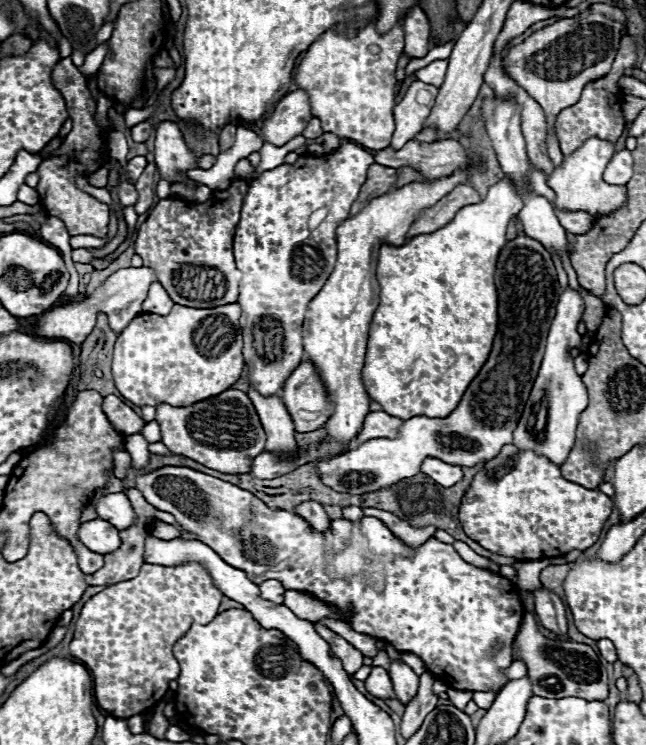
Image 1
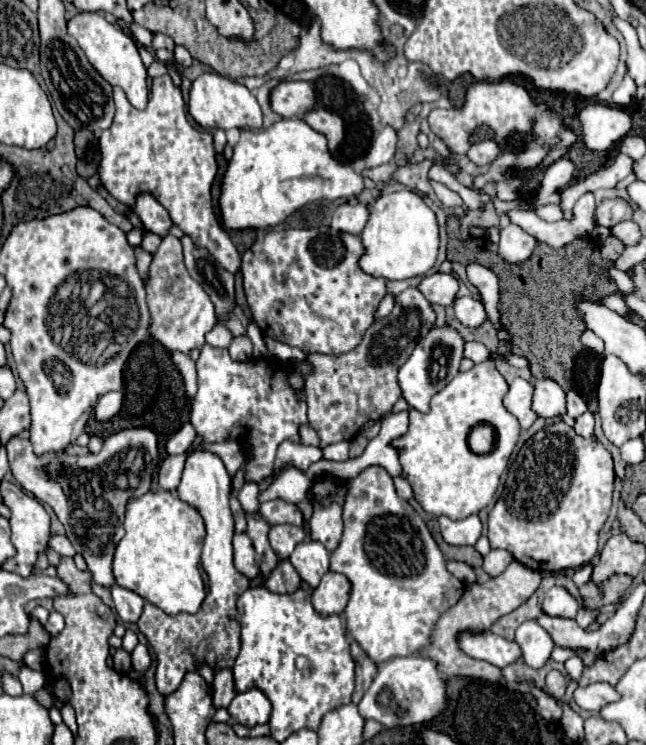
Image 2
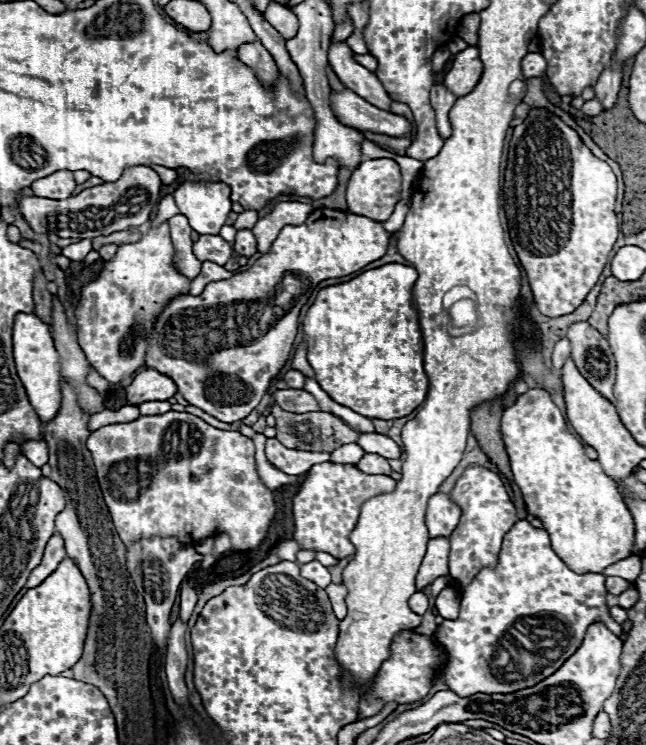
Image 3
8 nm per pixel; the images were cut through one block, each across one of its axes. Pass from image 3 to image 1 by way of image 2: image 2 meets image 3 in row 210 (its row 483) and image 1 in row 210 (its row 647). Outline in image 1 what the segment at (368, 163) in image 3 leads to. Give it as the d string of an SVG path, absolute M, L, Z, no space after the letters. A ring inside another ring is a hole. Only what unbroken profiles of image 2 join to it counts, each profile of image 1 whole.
M470 168L454 170L450 176L410 182L408 186L396 188L388 194L372 198L366 208L356 216L346 218L336 228L338 242L338 262L322 286L322 290L308 304L306 328L304 328L304 352L314 362L320 372L320 378L330 394L330 400L336 404L332 418L324 424L326 440L348 442L358 436L362 422L366 418L370 396L362 382L362 368L366 356L368 330L372 316L378 308L378 280L376 280L376 262L378 250L382 244L400 246L406 242L406 232L420 212L434 206L444 194L452 192L458 184L464 184L470 178Z

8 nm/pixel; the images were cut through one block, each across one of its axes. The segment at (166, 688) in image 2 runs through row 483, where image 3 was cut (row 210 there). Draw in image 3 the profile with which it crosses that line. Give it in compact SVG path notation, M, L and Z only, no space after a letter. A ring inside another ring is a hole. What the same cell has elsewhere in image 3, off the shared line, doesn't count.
M188 180L180 184L180 188L174 192L176 204L180 208L180 214L184 214L190 220L190 226L198 234L218 234L224 226L232 202L230 202L230 186L224 182L212 182L212 180Z

